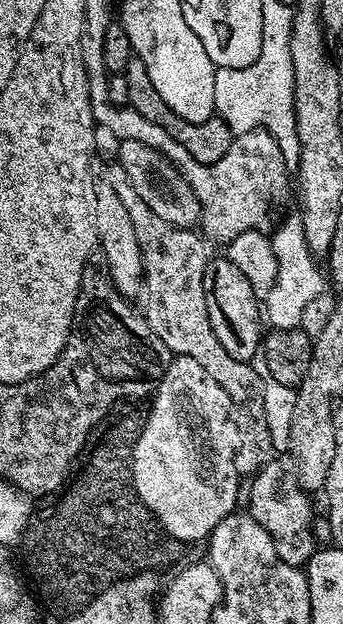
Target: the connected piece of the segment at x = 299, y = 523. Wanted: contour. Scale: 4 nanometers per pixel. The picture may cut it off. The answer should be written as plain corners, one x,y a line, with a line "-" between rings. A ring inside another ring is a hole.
271,458
249,481
251,484
248,513
271,536
280,558
292,567
302,568
316,550
314,508
310,505
311,497
298,482
297,471
278,459

